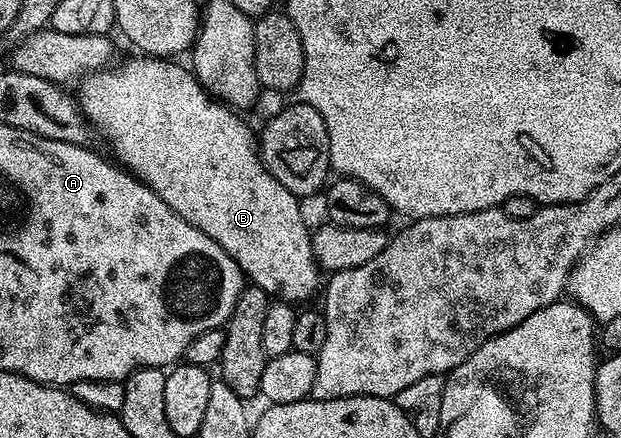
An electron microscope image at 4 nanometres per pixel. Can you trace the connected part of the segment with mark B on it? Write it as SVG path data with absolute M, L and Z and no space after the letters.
M133 56L137 57L122 65L98 69L80 82L79 104L89 124L109 140L112 156L128 172L158 193L171 211L215 239L252 284L278 301L307 300L317 289L319 274L319 266L313 258L311 229L305 226L302 202L266 169L255 133L237 118L240 116L230 106L206 93L186 66L185 70L173 59Z

